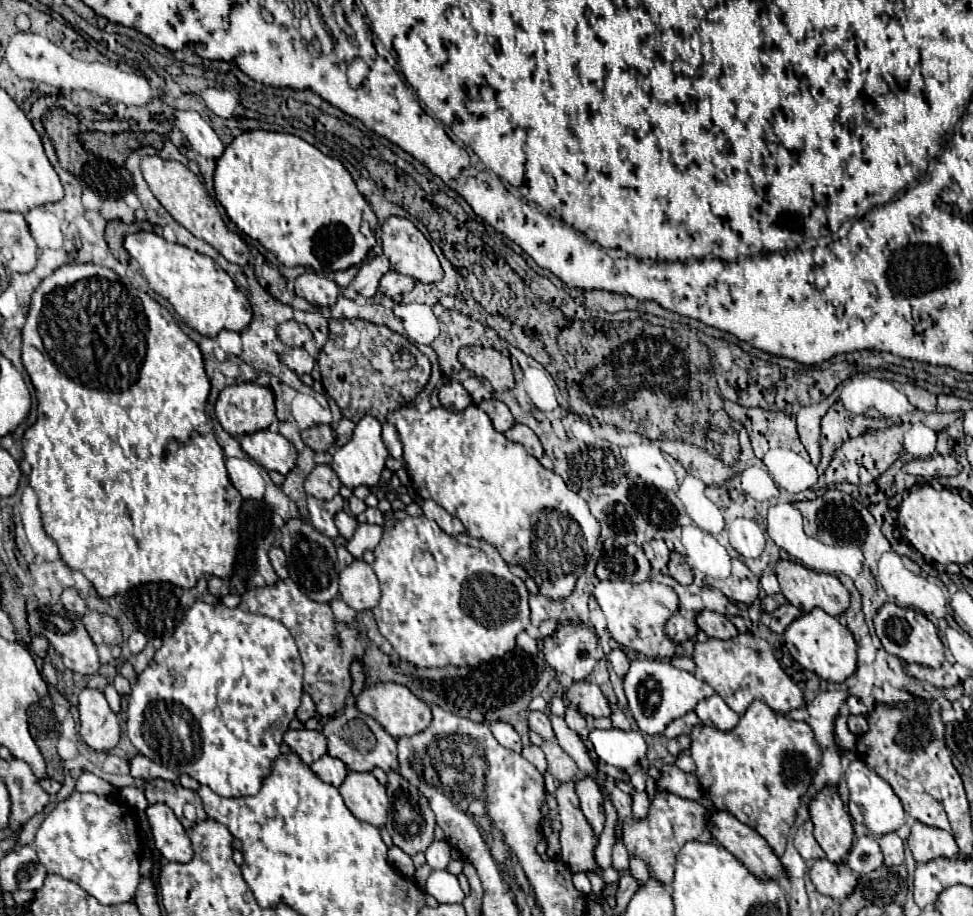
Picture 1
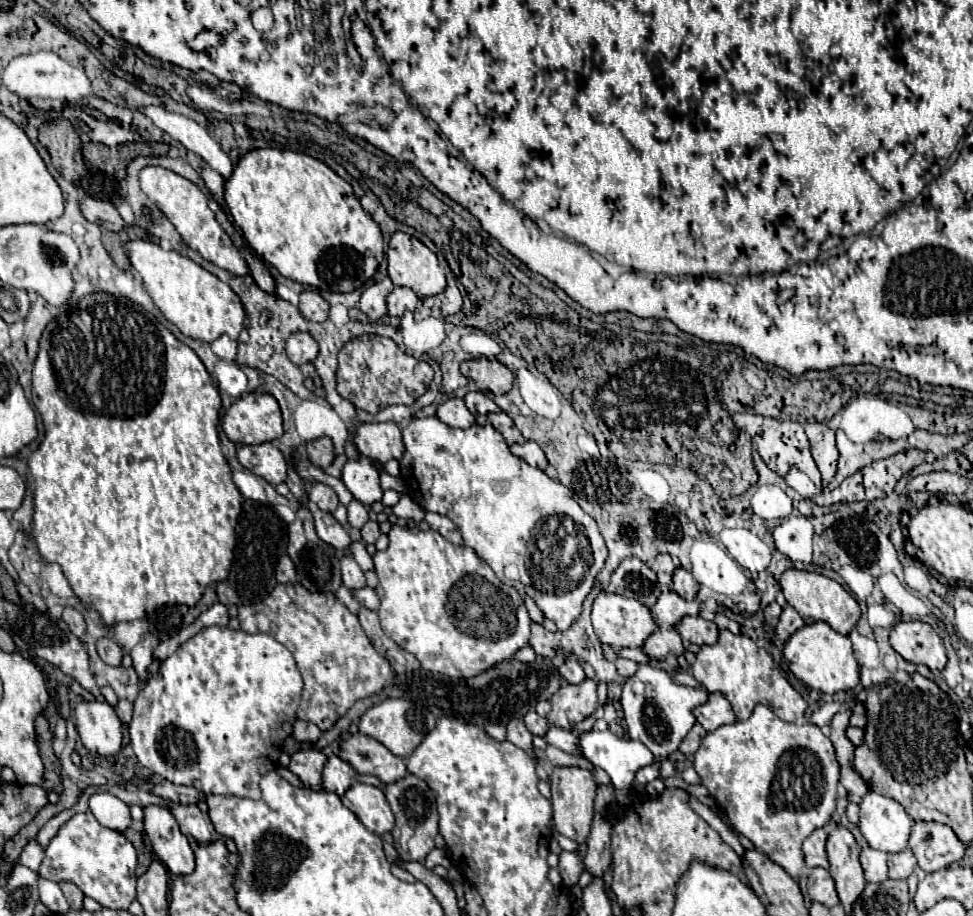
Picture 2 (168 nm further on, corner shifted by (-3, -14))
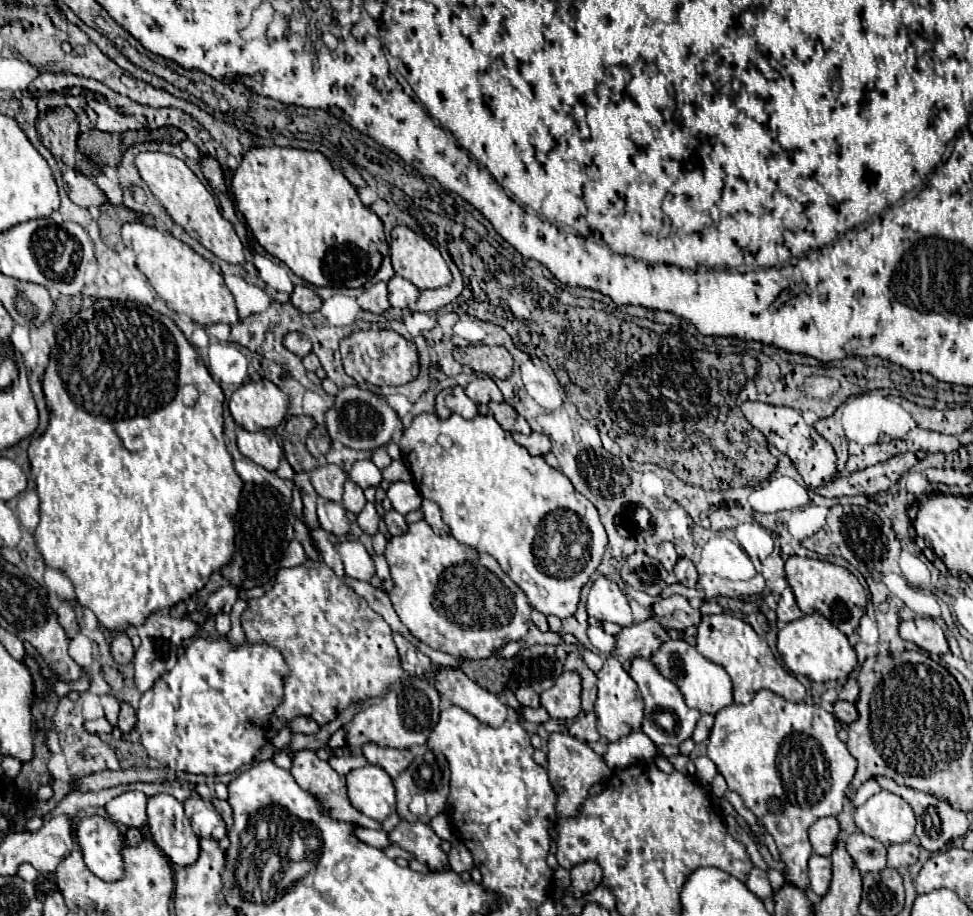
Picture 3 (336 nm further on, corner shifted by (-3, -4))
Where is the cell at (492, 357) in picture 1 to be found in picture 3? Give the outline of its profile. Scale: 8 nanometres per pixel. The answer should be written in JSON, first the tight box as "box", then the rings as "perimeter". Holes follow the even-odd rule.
{"box":[454,346,512,380],"perimeter":[[[464,346],[454,350],[454,358],[460,364],[470,366],[476,374],[486,374],[490,378],[506,380],[512,374],[512,356],[506,348],[502,346]]]}

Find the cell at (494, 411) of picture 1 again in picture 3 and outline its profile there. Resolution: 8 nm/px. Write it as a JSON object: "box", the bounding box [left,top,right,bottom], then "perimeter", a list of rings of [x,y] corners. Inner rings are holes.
{"box":[490,402,532,434],"perimeter":[[[490,402],[490,414],[508,432],[522,432],[522,434],[530,434],[532,432],[528,422],[522,416],[518,416],[518,412],[506,402],[500,402],[500,404],[498,402]]]}

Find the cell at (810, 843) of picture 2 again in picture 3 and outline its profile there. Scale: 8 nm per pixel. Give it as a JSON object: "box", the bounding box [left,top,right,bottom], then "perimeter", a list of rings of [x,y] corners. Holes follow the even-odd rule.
{"box":[808,816,840,856],"perimeter":[[[834,816],[820,818],[818,822],[814,822],[810,826],[808,834],[810,834],[810,842],[812,842],[814,852],[820,854],[820,856],[830,856],[830,852],[834,848],[834,842],[840,834],[840,824]]]}

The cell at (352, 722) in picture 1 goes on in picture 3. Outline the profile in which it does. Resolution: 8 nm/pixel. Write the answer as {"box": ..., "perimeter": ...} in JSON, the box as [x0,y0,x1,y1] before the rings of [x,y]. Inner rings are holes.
{"box":[362,742,414,778],"perimeter":[[[372,742],[362,746],[362,754],[368,758],[370,764],[384,768],[392,778],[396,778],[400,772],[404,772],[410,766],[410,762],[414,760],[410,750],[384,748],[384,746],[378,746]]]}

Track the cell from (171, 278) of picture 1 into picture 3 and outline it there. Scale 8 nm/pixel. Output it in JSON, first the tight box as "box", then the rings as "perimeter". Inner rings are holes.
{"box":[122,222,238,326],"perimeter":[[[142,222],[124,224],[122,240],[126,246],[132,246],[132,250],[136,252],[136,266],[140,268],[140,272],[144,272],[144,276],[168,308],[178,314],[186,314],[200,326],[238,322],[234,296],[224,284],[222,274],[208,260],[196,254],[188,244],[176,240],[170,232],[158,232],[156,228],[150,228]]]}

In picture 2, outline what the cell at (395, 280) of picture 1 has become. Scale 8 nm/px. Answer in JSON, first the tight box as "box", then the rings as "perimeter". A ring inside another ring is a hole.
{"box":[388,288,418,316],"perimeter":[[[394,288],[388,296],[388,314],[390,316],[402,316],[408,310],[414,310],[418,306],[418,296],[410,288]]]}

